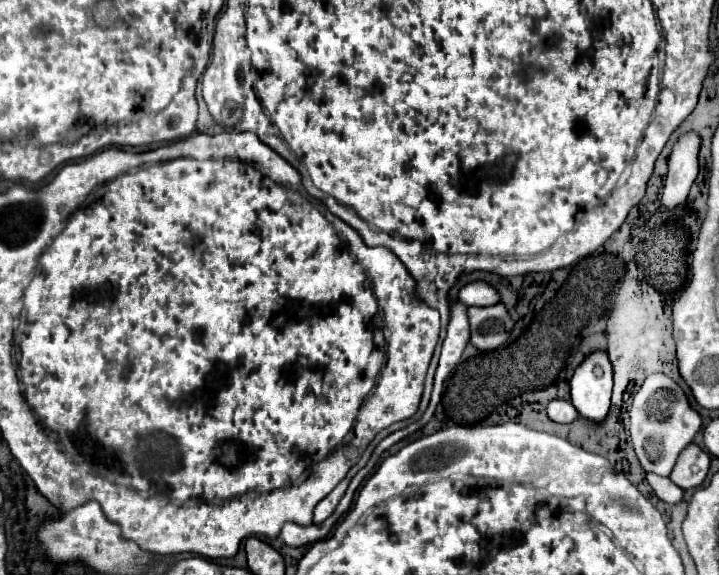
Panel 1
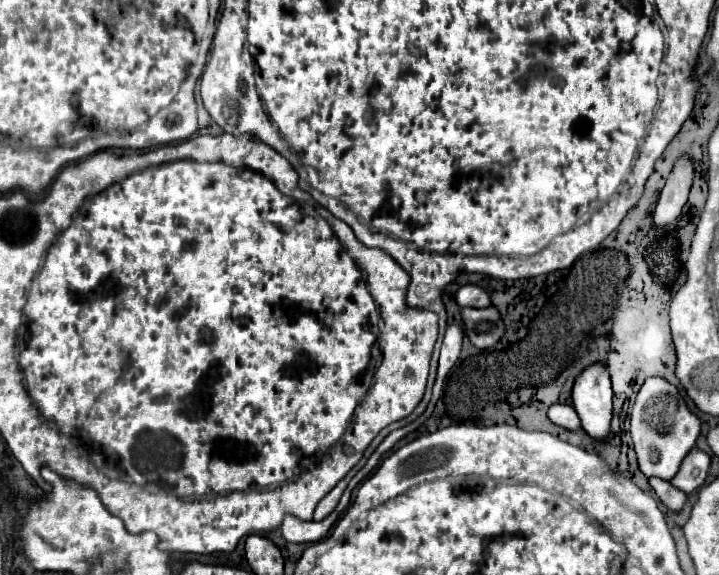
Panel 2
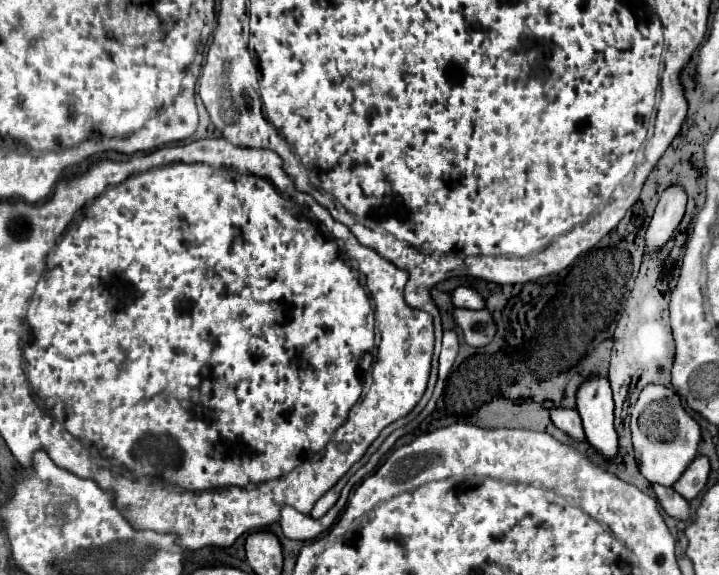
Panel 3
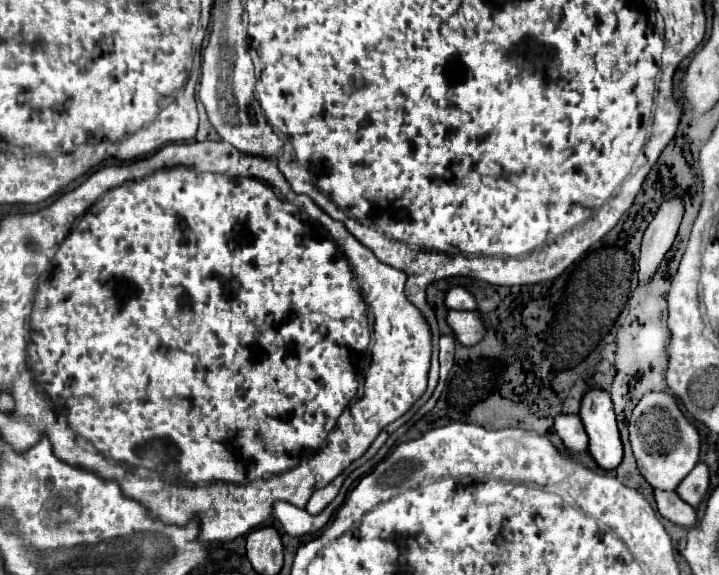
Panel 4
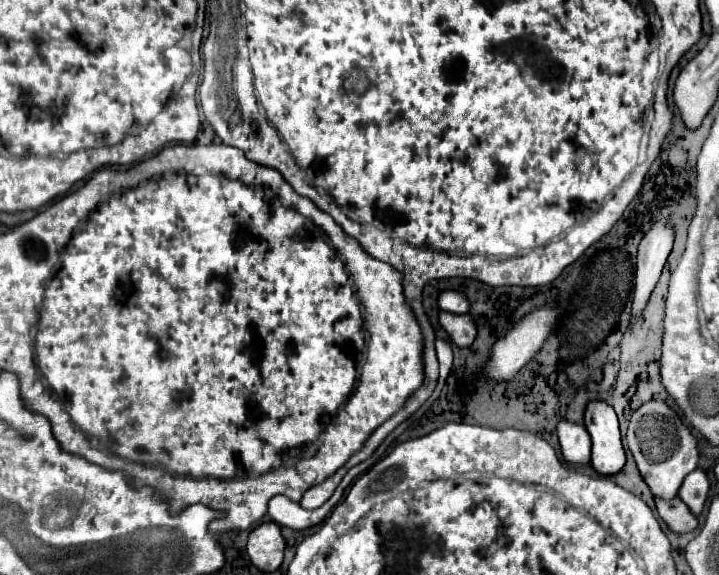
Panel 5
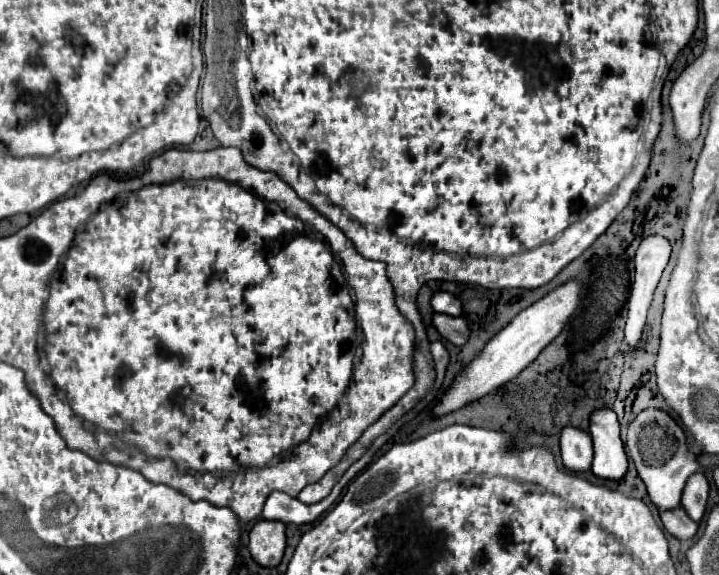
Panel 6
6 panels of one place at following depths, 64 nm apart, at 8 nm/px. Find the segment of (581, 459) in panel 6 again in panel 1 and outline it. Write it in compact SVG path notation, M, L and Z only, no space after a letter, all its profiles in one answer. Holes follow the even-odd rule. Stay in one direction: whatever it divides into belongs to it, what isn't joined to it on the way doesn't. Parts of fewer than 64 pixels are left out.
M554 398L554 400L550 400L550 404L548 404L548 416L550 416L550 420L554 420L554 422L568 424L568 422L574 422L574 420L578 418L578 412L576 412L576 408L572 406L572 402Z

